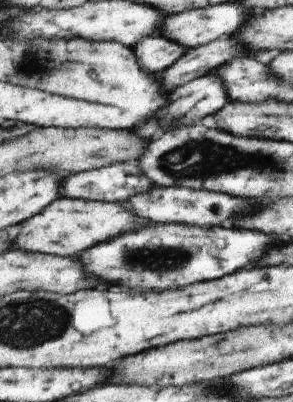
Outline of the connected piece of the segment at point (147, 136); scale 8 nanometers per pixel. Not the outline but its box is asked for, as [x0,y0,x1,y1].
[130,74,228,141]

